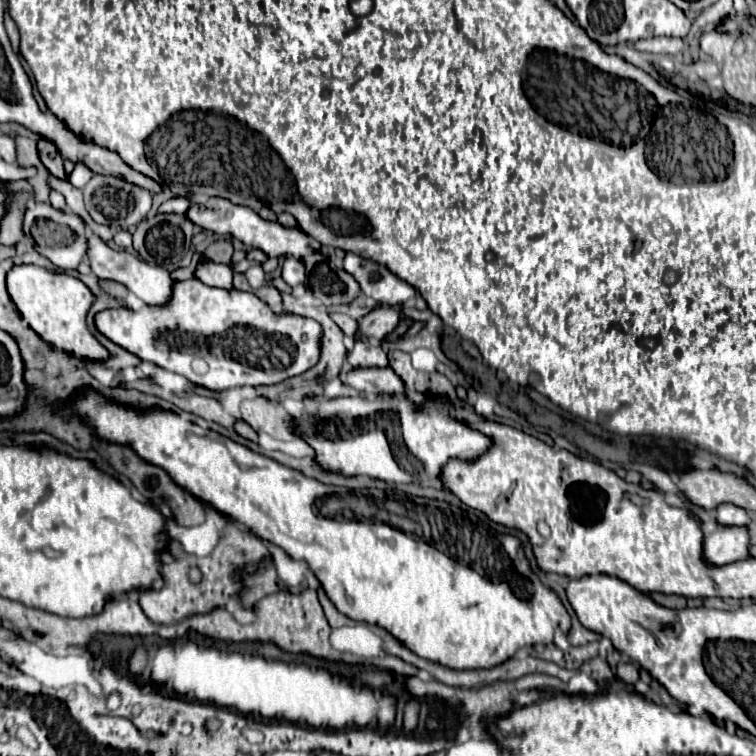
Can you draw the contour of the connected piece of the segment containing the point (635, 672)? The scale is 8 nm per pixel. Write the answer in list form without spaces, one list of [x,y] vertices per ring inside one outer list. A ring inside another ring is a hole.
[[[619,662],[617,664],[617,678],[627,684],[635,684],[639,680],[639,668],[633,662]]]

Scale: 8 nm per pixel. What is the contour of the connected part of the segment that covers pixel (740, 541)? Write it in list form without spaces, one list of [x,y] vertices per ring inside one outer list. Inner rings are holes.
[[[717,528],[705,536],[703,554],[709,564],[723,566],[729,562],[745,560],[749,556],[749,528]]]

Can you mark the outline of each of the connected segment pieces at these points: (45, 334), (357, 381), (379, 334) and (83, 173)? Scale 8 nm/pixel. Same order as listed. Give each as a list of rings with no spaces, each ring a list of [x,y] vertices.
[[[15,266],[7,274],[7,290],[13,298],[17,310],[29,322],[29,326],[49,344],[61,348],[73,356],[89,358],[89,360],[103,360],[107,358],[107,350],[95,340],[95,336],[87,330],[85,316],[89,306],[93,304],[95,296],[89,288],[73,276],[55,274],[39,266]]]
[[[343,364],[339,372],[339,380],[361,392],[361,394],[373,394],[383,392],[383,394],[403,394],[403,382],[401,378],[387,366],[387,368],[351,368],[351,364]]]
[[[375,304],[375,308],[359,322],[359,338],[375,338],[383,340],[391,332],[395,332],[395,324],[403,318],[403,312],[393,306]]]
[[[77,162],[75,168],[73,168],[73,172],[69,174],[69,182],[71,182],[75,188],[83,188],[83,186],[87,184],[87,180],[91,180],[91,176],[93,176],[93,170],[91,170],[87,164]]]

